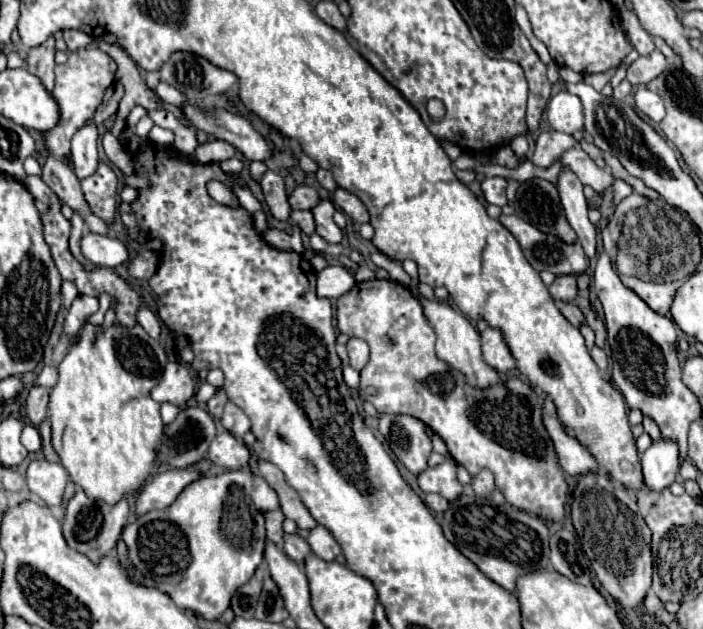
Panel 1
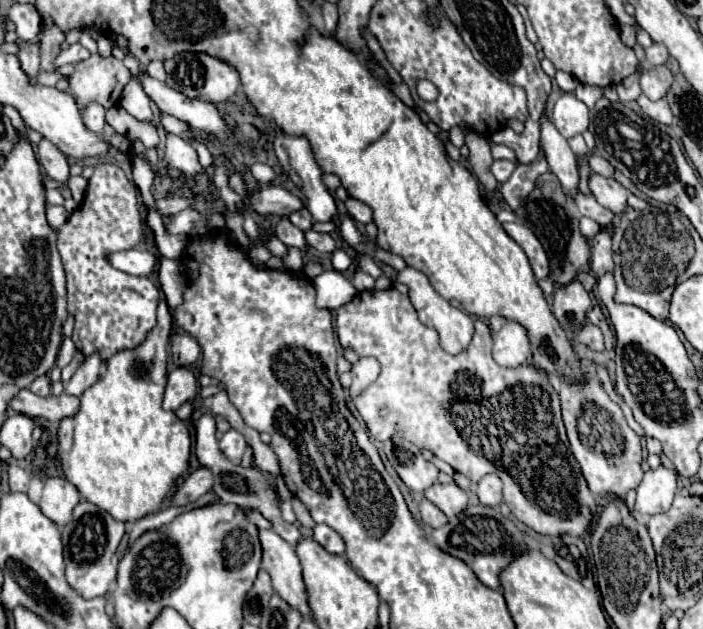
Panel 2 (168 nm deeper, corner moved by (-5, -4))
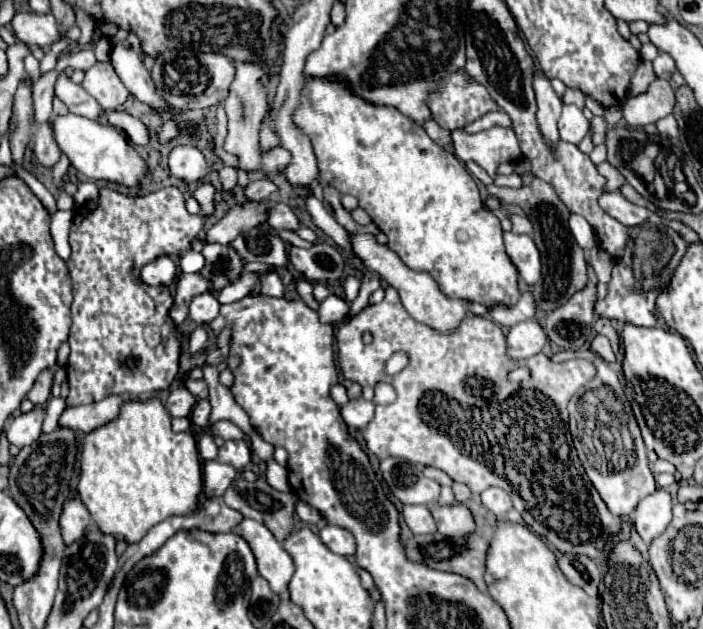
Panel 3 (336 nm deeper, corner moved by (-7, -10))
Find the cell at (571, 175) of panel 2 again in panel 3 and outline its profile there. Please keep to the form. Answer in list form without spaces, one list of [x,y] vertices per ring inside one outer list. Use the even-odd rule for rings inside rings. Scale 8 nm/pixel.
[[[535,66],[535,74],[533,74],[533,90],[535,90],[535,96],[537,96],[537,106],[539,106],[539,110],[537,110],[539,128],[541,128],[543,136],[547,138],[547,142],[555,144],[559,140],[557,120],[559,120],[563,102],[553,92],[551,80],[537,66]]]

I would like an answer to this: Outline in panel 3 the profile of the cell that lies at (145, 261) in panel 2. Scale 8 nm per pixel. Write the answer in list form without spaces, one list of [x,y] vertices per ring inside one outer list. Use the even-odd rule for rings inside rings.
[[[161,256],[141,270],[141,280],[149,286],[169,286],[177,278],[177,274],[177,262],[173,262],[169,256]]]

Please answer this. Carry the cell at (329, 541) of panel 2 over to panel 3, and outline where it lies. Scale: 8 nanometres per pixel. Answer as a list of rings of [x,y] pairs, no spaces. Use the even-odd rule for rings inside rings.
[[[325,526],[321,532],[319,532],[321,540],[335,552],[335,554],[341,554],[341,556],[353,556],[355,550],[357,550],[357,544],[355,544],[355,538],[349,530],[341,528],[341,526]]]

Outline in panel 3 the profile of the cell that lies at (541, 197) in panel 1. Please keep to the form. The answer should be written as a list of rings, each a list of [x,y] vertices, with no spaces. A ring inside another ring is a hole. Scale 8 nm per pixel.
[[[533,178],[531,184],[525,184],[521,188],[497,188],[497,186],[489,186],[487,188],[489,196],[501,200],[503,204],[519,204],[525,210],[525,216],[533,222],[535,226],[535,244],[541,252],[541,282],[537,282],[531,292],[535,298],[535,306],[541,312],[549,312],[555,310],[559,306],[563,306],[563,302],[567,302],[575,292],[583,290],[587,286],[587,264],[585,264],[585,256],[583,256],[583,248],[575,242],[575,238],[571,236],[569,228],[567,228],[567,220],[569,220],[569,210],[567,206],[559,200],[559,196],[555,194],[555,190],[539,180]]]

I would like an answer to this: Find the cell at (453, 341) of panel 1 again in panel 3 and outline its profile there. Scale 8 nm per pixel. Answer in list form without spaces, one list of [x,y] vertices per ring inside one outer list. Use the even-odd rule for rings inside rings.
[[[347,232],[347,236],[351,240],[351,252],[363,262],[365,270],[369,270],[373,274],[379,274],[389,286],[393,286],[399,292],[405,310],[417,322],[423,322],[423,324],[427,324],[427,326],[431,326],[435,330],[441,330],[441,332],[451,332],[453,328],[457,328],[459,320],[465,318],[471,302],[467,302],[467,300],[453,300],[453,298],[445,296],[439,290],[439,284],[435,282],[435,278],[431,278],[431,274],[427,274],[427,272],[415,272],[415,270],[407,268],[401,262],[401,258],[397,256],[397,252],[393,252],[389,246],[379,244],[373,234]]]

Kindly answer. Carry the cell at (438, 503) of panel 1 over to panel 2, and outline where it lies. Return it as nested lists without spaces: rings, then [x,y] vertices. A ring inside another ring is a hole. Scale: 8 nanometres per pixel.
[[[421,500],[421,516],[423,516],[423,520],[425,520],[425,524],[429,524],[431,528],[439,528],[439,526],[445,526],[447,524],[447,516],[433,504],[433,502],[429,502],[429,500]]]

